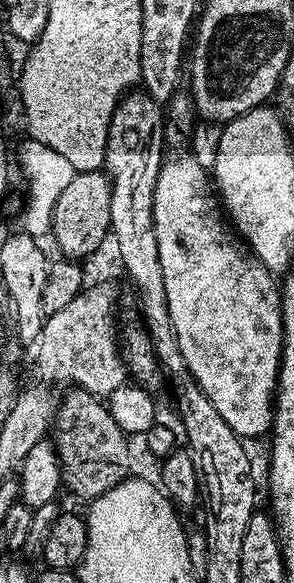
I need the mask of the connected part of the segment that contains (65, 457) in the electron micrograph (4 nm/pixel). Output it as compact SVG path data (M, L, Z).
M73 388L67 396L67 430L56 429L53 434L53 443L59 455L59 466L62 474L62 485L75 498L90 500L109 492L118 482L128 477L131 466L131 450L127 447L128 435L119 427L119 422L113 420L110 410L96 395L87 390Z

